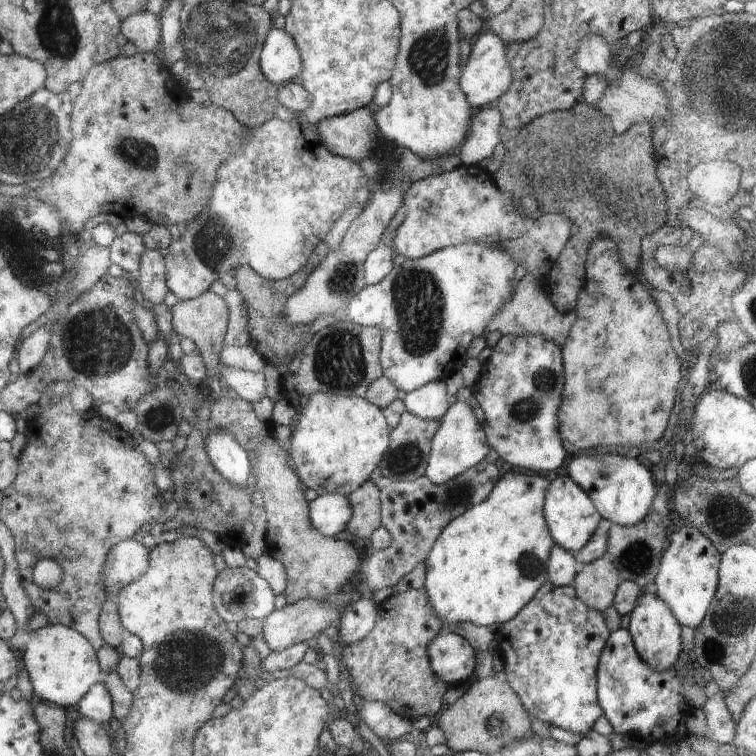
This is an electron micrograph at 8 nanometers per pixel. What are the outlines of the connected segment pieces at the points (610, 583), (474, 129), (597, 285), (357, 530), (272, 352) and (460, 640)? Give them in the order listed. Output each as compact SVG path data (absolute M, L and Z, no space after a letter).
M605 557L579 567L573 586L586 606L604 610L616 600L621 581L620 571Z
M494 107L480 108L470 129L470 136L458 150L458 158L466 166L476 166L481 160L491 158L496 144L500 141L498 130L502 115Z
M598 238L598 242L590 244L585 274L586 285L577 294L574 310L577 320L568 340L561 347L565 383L557 419L562 444L572 457L599 445L608 448L616 444L632 444L639 449L650 448L654 440L667 434L666 424L676 404L674 392L682 380L683 368L680 368L680 360L670 346L668 328L654 298L648 294L646 286L620 264L614 242Z
M366 481L348 496L353 515L348 521L347 528L350 534L358 538L370 538L371 534L380 529L380 500L378 488L372 481Z
M321 242L316 249L313 250L312 256L309 258L308 264L300 270L298 274L284 280L270 280L259 275L257 271L249 266L238 267L234 272L236 290L244 297L244 302L248 307L249 317L249 337L250 345L254 345L255 349L265 358L267 362L276 364L283 375L287 372L290 360L293 360L298 352L300 342L308 336L309 328L306 325L291 325L286 321L286 304L289 296L300 291L309 274L328 256L328 244Z
M447 629L437 635L430 646L429 662L434 662L434 670L451 685L468 680L476 666L476 652L469 639Z

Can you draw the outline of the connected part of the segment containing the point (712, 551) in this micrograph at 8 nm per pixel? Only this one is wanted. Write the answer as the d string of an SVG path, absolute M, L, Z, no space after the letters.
M673 521L670 546L662 557L661 572L655 584L657 595L668 604L682 626L695 629L701 625L716 594L719 581L720 554L710 539L692 525Z

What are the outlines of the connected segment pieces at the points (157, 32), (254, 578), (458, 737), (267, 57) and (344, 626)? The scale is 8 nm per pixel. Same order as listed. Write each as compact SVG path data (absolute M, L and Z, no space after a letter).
M149 10L123 19L123 31L140 50L159 52L163 42L161 19Z
M248 567L230 568L218 573L213 599L217 613L226 622L234 625L244 619L264 620L274 608L274 591L256 572Z
M498 676L472 682L462 697L444 708L435 723L444 731L447 746L454 753L478 751L483 755L495 755L512 742L524 742L536 736L532 718L520 696L507 680Z
M273 28L266 37L266 50L262 50L262 68L266 78L282 86L294 80L303 69L303 58L297 43L284 29Z
M361 598L356 606L341 614L339 636L342 644L354 644L361 641L376 625L381 607L373 599Z

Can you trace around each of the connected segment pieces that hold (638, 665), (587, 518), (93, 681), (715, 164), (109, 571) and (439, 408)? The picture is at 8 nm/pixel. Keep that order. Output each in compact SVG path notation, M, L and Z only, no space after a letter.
M628 629L615 630L609 639L610 646L605 646L606 654L601 654L602 664L598 667L598 696L602 698L601 709L606 710L606 718L615 732L647 743L658 741L665 745L691 739L684 720L688 702L683 670L679 666L654 670L637 653Z
M568 475L554 478L545 494L544 504L545 521L548 523L550 534L553 535L556 545L560 545L571 553L580 552L589 544L593 534L600 528L602 520L593 499L588 492L573 481Z
M48 624L29 633L24 660L37 700L48 701L74 712L82 699L104 679L97 649L74 627Z
M728 160L701 162L688 174L692 197L718 207L718 210L721 205L732 202L740 181L741 168Z
M128 539L122 541L110 553L105 564L105 583L109 594L119 596L124 587L140 580L149 571L151 550L140 541Z
M442 379L429 382L426 385L422 385L421 388L406 393L403 401L405 402L405 410L410 412L410 414L435 421L442 420L442 417L446 414L452 403L452 399L446 393L446 382Z

